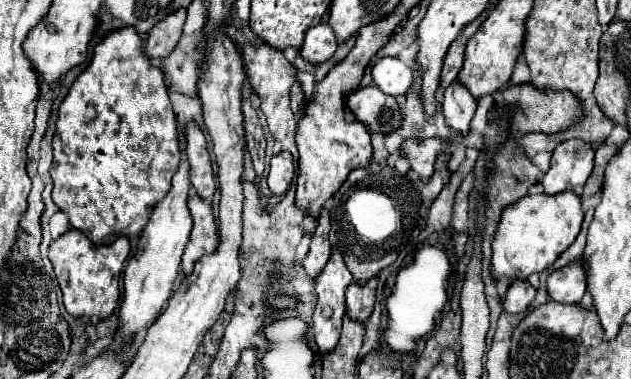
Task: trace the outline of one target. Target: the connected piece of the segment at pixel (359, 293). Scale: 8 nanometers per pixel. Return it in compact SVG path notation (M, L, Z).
M377 278L369 280L369 284L359 286L359 284L351 284L345 292L347 296L347 314L349 318L357 320L357 322L367 322L373 306L375 306L375 288L377 288Z

